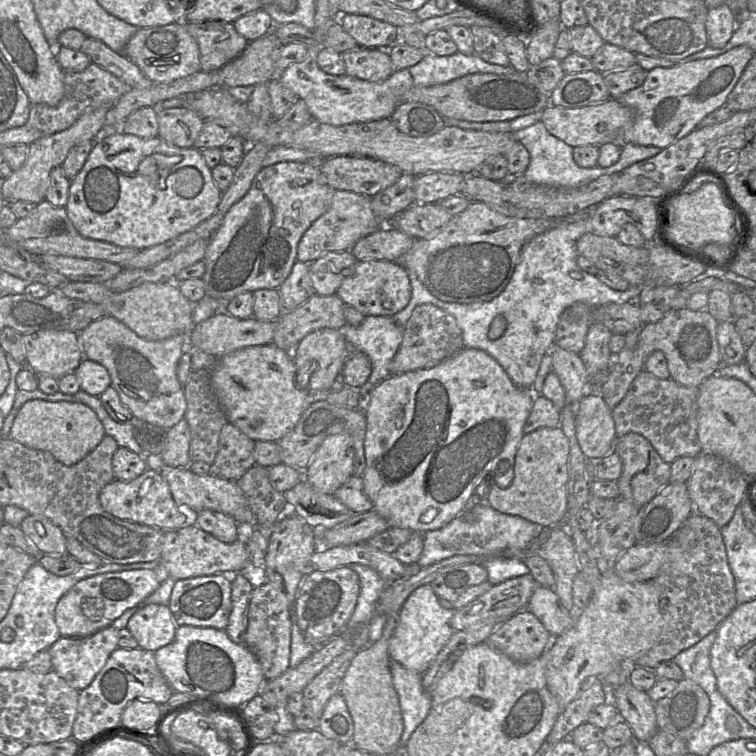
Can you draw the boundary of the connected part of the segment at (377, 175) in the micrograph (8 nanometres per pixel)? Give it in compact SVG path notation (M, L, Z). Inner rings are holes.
M339 155L327 158L319 168L326 184L334 190L345 190L374 197L395 184L402 172L380 159Z

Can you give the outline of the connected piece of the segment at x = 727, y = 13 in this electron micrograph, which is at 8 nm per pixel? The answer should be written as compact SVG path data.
M723 3L708 9L706 18L708 46L713 48L724 47L735 29L736 18L729 4Z

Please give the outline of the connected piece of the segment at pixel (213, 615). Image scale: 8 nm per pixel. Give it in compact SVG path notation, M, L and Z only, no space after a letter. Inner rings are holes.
M222 574L177 580L168 606L177 626L225 630L231 612L231 583Z

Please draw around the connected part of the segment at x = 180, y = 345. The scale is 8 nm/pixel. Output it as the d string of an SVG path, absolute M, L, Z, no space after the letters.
M105 315L79 333L84 359L103 365L111 377L111 386L135 421L142 421L162 430L169 430L184 418L186 399L184 387L177 378L177 365L187 350L187 337L173 335L160 341L139 337L112 316Z

